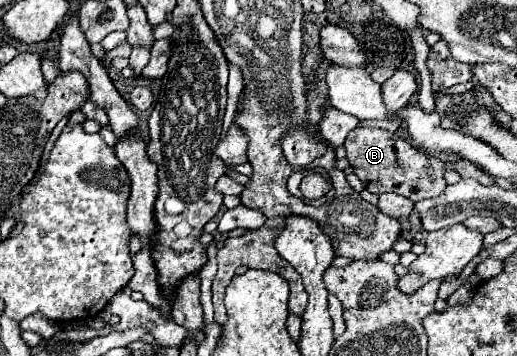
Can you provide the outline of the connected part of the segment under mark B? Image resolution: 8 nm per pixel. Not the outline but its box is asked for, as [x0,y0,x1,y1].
[343,126,447,202]

